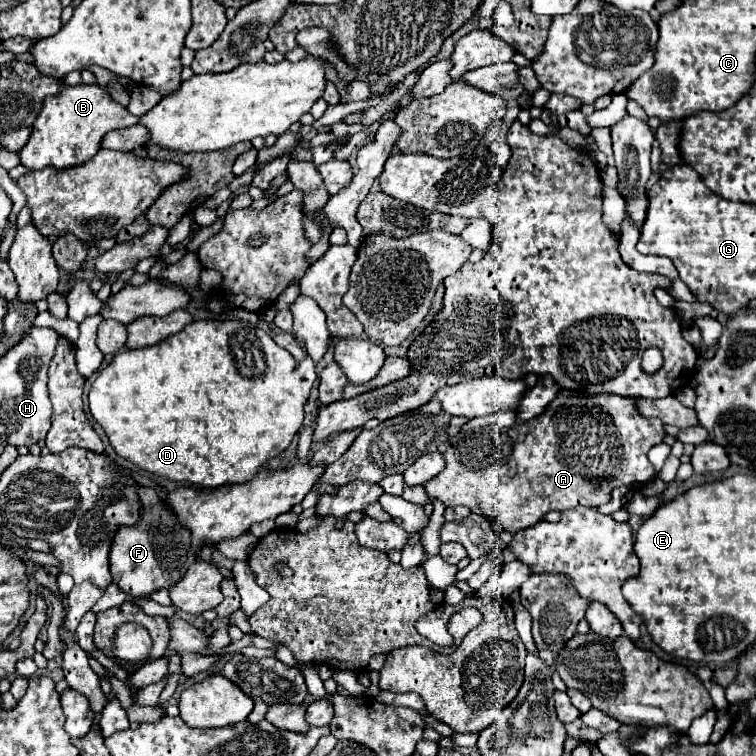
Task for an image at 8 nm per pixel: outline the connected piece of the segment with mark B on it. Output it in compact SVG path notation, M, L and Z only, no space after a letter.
M62 82L62 92L58 92L58 96L46 96L46 102L42 102L42 110L34 120L30 140L20 150L20 160L30 170L44 170L46 166L78 166L88 162L100 150L100 140L106 132L134 124L138 124L138 116L130 114L128 108L114 102L102 86L68 86Z

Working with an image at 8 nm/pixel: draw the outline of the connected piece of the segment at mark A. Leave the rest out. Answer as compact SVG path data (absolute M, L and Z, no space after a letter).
M560 390L558 396L552 400L552 404L546 406L546 412L542 412L542 416L536 416L534 420L526 422L526 424L520 426L520 428L488 426L488 428L482 428L482 430L470 430L470 432L460 432L460 434L452 436L452 438L448 440L446 452L442 454L444 460L446 460L446 468L444 468L434 480L428 480L428 482L424 484L428 496L440 498L440 500L444 502L444 506L458 506L458 504L460 504L460 506L468 506L472 512L482 514L482 516L486 516L486 518L490 518L490 520L500 522L506 532L516 534L516 532L520 532L520 530L524 530L524 528L530 528L530 526L534 526L536 522L544 520L544 514L550 512L550 510L562 512L562 510L576 508L576 506L592 506L592 508L598 508L598 506L602 506L602 504L606 504L606 502L610 500L614 488L618 488L618 486L634 486L634 484L640 486L640 484L652 480L652 478L656 476L656 470L654 470L652 462L648 460L648 450L650 450L652 446L664 442L666 432L664 432L662 420L658 420L658 418L650 418L650 420L648 420L648 418L640 416L630 398L610 396L610 398L608 398L608 400L610 400L610 402L608 402L610 412L606 412L606 410L588 410L588 406L584 406L584 400L586 400L584 394L570 392L570 390Z

